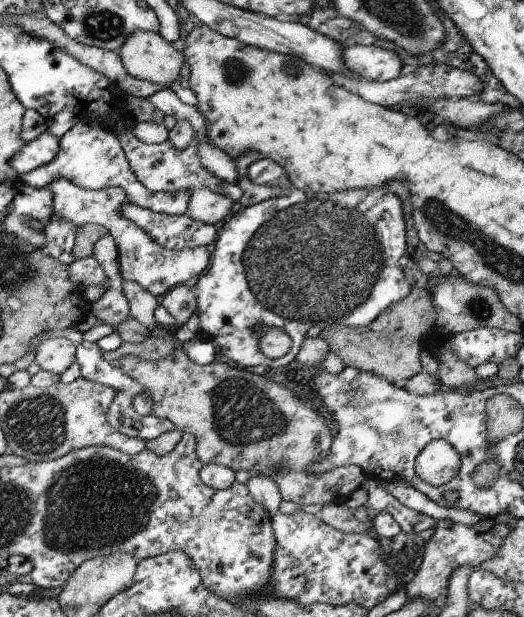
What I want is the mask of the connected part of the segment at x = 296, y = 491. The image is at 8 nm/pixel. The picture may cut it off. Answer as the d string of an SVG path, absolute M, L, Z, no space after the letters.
M123 280L122 290L128 299L130 316L141 322L152 336L158 338L170 338L176 342L176 350L163 358L162 360L140 360L140 358L125 355L118 360L116 368L138 380L142 386L148 388L149 393L154 397L154 412L151 415L161 419L168 419L177 430L183 433L193 434L198 438L198 447L196 456L200 457L202 464L214 463L217 465L232 468L234 472L247 470L251 475L270 476L278 488L280 488L283 500L290 500L299 506L310 504L330 504L334 502L345 502L348 496L358 490L365 481L364 473L356 465L328 470L320 476L312 476L306 472L310 463L320 462L320 459L326 458L330 452L330 445L333 441L332 432L326 424L326 418L318 414L311 398L300 394L296 396L290 388L284 384L278 384L270 379L270 376L256 376L252 370L242 370L242 368L230 368L230 364L224 362L214 362L207 365L194 364L191 358L182 351L184 342L177 340L172 332L166 328L156 326L156 310L158 300L156 296L150 294L149 290L137 282L128 282Z

